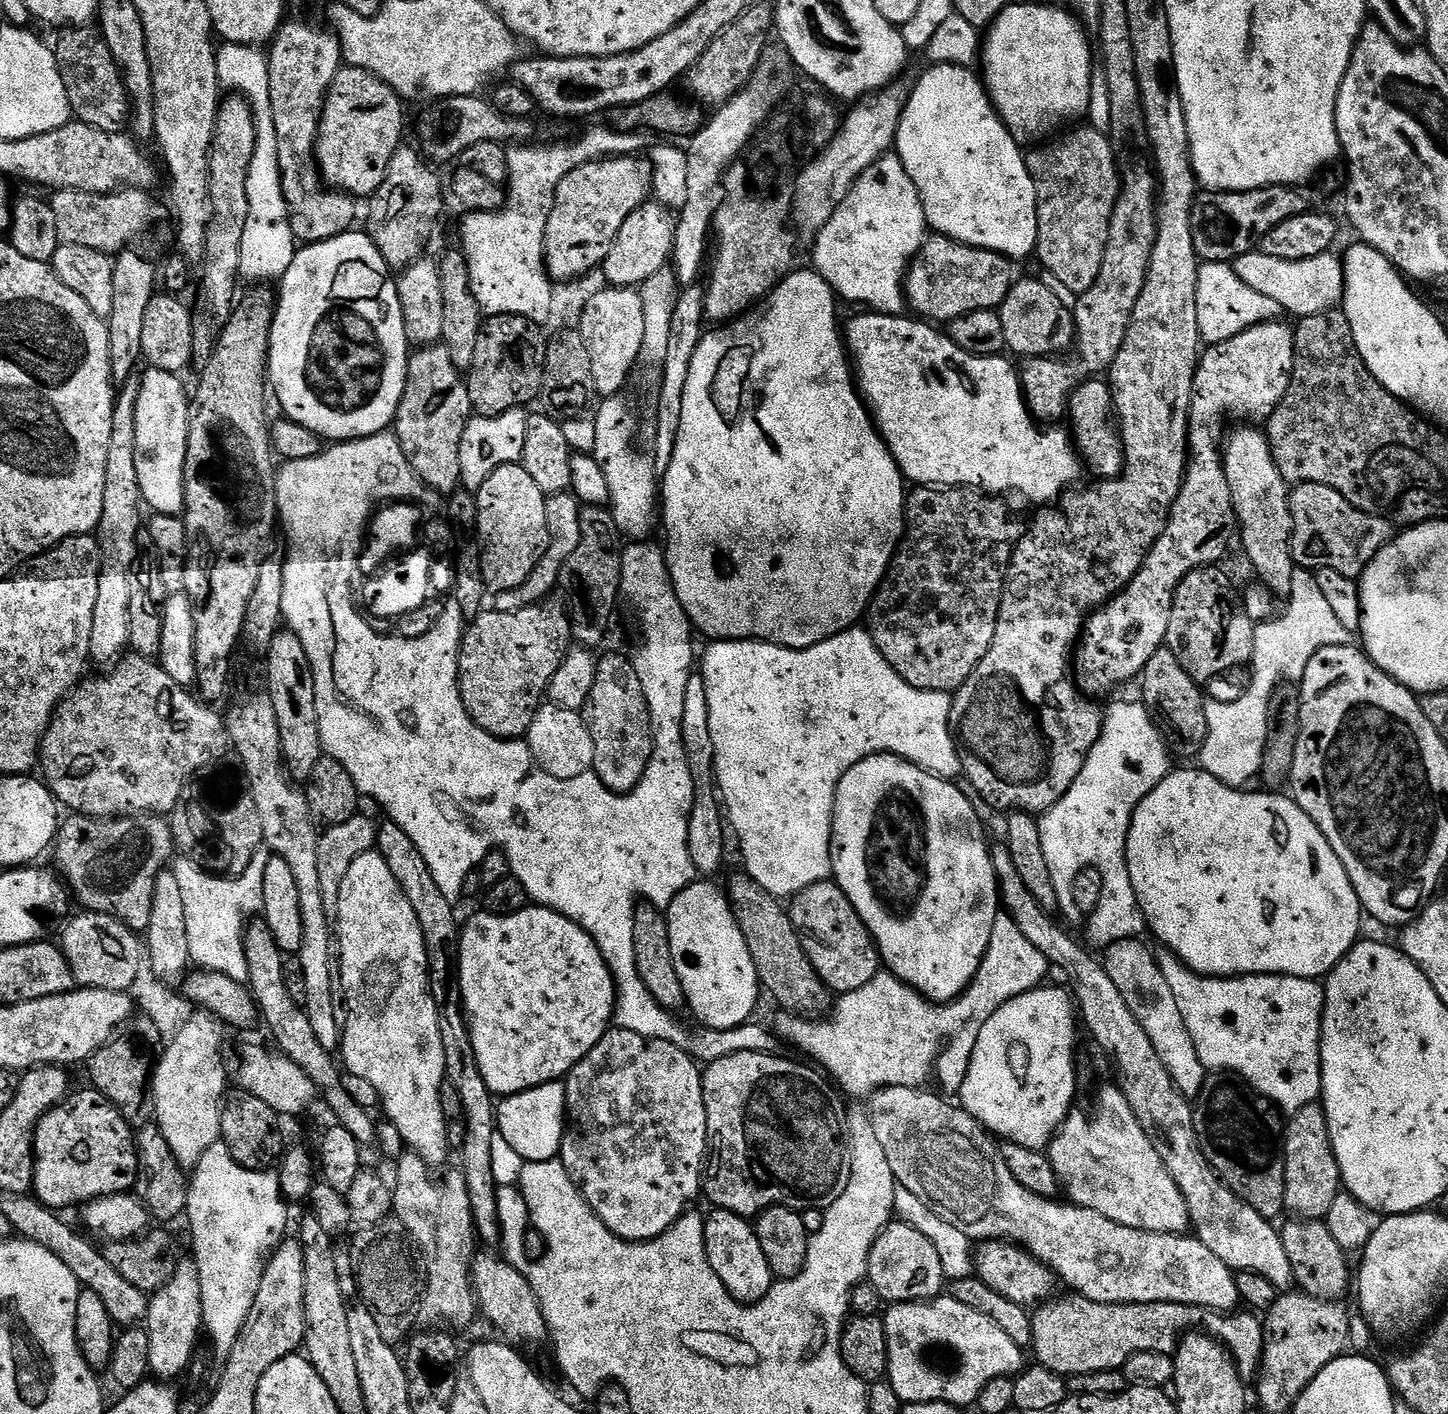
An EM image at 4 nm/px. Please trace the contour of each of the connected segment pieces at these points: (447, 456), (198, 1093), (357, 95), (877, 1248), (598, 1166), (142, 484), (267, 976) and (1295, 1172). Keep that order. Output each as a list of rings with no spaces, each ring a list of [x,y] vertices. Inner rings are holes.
[[[433,346],[413,351],[408,358],[406,390],[396,411],[394,434],[414,474],[433,493],[461,487],[458,450],[462,430],[466,430],[473,415],[465,377],[454,366],[448,349]]]
[[[200,1010],[188,1017],[182,1026],[178,1038],[170,1042],[159,1057],[156,1071],[152,1074],[152,1111],[154,1123],[160,1129],[162,1138],[166,1138],[166,1146],[170,1146],[172,1157],[185,1170],[195,1169],[196,1164],[220,1140],[220,1110],[224,1107],[226,1093],[229,1091],[230,1068],[224,1065],[224,1056],[220,1051],[224,1048],[225,1025],[214,1016]]]
[[[341,67],[340,72],[336,75],[336,80],[330,86],[328,97],[324,103],[324,113],[320,119],[320,137],[316,139],[316,167],[319,168],[321,177],[327,187],[333,190],[339,190],[353,198],[371,198],[375,192],[384,185],[390,170],[390,162],[394,158],[394,154],[402,147],[400,140],[404,136],[404,104],[405,101],[400,97],[394,89],[386,82],[382,82],[374,74],[370,74],[361,68]]]
[[[890,1222],[880,1231],[868,1255],[867,1283],[878,1290],[881,1301],[892,1304],[912,1304],[916,1300],[931,1300],[941,1295],[946,1284],[942,1260],[934,1242],[926,1234],[918,1234],[914,1226]]]
[[[609,1027],[608,1033],[601,1038],[598,1046],[586,1054],[568,1071],[563,1081],[566,1090],[566,1131],[560,1143],[558,1159],[570,1174],[576,1188],[584,1196],[584,1201],[592,1207],[594,1214],[613,1232],[623,1240],[653,1240],[658,1238],[670,1226],[674,1226],[676,1219],[689,1211],[692,1199],[702,1192],[702,1181],[706,1167],[708,1151],[708,1127],[706,1126],[706,1102],[704,1101],[704,1078],[702,1068],[687,1052],[678,1046],[661,1040],[648,1040],[642,1034],[634,1034],[634,1030],[622,1030]]]
[[[149,367],[140,376],[138,402],[134,414],[134,463],[138,466],[138,486],[145,505],[161,516],[180,516],[184,511],[184,467],[186,466],[186,438],[188,437],[189,393],[179,375]]]
[[[260,918],[253,919],[251,923],[247,925],[246,931],[244,933],[244,953],[246,954],[246,966],[248,967],[248,984],[250,985],[252,998],[253,1000],[255,1000],[259,1015],[262,1017],[262,1024],[264,1020],[265,1026],[268,1027],[270,1031],[272,1031],[272,1036],[274,1039],[276,1039],[276,1044],[278,1046],[276,1048],[279,1049],[279,1051],[284,1055],[285,1058],[289,1059],[290,1062],[294,1062],[295,1066],[301,1067],[302,1070],[306,1072],[306,1074],[309,1076],[310,1080],[313,1082],[316,1089],[318,1089],[319,1095],[322,1098],[324,1095],[324,1100],[326,1103],[328,1103],[329,1110],[332,1111],[334,1115],[336,1115],[335,1123],[339,1125],[339,1127],[345,1128],[346,1130],[350,1130],[350,1134],[354,1134],[354,1138],[357,1140],[357,1142],[360,1145],[362,1146],[368,1146],[368,1144],[369,1146],[375,1145],[376,1124],[374,1123],[374,1120],[371,1120],[371,1118],[368,1117],[368,1116],[371,1116],[369,1109],[363,1108],[362,1106],[357,1104],[355,1100],[351,1098],[350,1094],[347,1093],[347,1091],[344,1088],[344,1082],[342,1079],[341,1069],[338,1067],[338,1064],[337,1064],[338,1069],[336,1069],[336,1064],[334,1061],[332,1061],[332,1059],[334,1059],[333,1055],[329,1052],[322,1050],[322,1046],[320,1046],[318,1043],[318,1040],[314,1038],[314,1030],[311,1029],[310,1027],[310,1018],[306,1018],[306,1014],[304,1013],[303,1007],[293,1002],[293,1000],[290,998],[290,994],[286,994],[286,982],[284,981],[284,966],[286,963],[286,956],[285,956],[285,953],[280,951],[279,946],[277,946],[276,943],[274,942],[274,934],[270,934],[268,925],[264,923],[263,919],[260,919]]]
[[[1319,1103],[1302,1106],[1302,1110],[1287,1117],[1282,1128],[1282,1147],[1285,1209],[1301,1220],[1324,1220],[1330,1206],[1334,1206],[1334,1198],[1342,1195],[1342,1181],[1324,1109]]]

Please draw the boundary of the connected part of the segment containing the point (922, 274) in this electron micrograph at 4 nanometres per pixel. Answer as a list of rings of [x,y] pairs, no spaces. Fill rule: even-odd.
[[[929,235],[906,268],[904,294],[907,307],[913,308],[917,317],[940,326],[966,314],[991,312],[999,309],[1012,288],[1012,268],[1013,261],[997,252],[959,244],[948,236]]]

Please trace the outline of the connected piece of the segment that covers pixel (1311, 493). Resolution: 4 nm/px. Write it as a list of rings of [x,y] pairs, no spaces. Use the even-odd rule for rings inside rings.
[[[1297,484],[1290,492],[1291,553],[1301,569],[1333,568],[1342,576],[1359,578],[1364,568],[1392,539],[1394,525],[1380,516],[1360,512],[1342,494],[1321,484]]]

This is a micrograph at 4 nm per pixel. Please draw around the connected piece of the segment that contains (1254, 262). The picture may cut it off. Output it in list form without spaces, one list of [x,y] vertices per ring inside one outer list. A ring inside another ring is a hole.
[[[1253,250],[1234,262],[1235,274],[1250,290],[1277,303],[1280,310],[1293,312],[1296,318],[1331,312],[1344,298],[1344,266],[1339,255],[1326,251],[1318,258],[1302,262],[1286,262],[1270,258],[1265,252]]]

